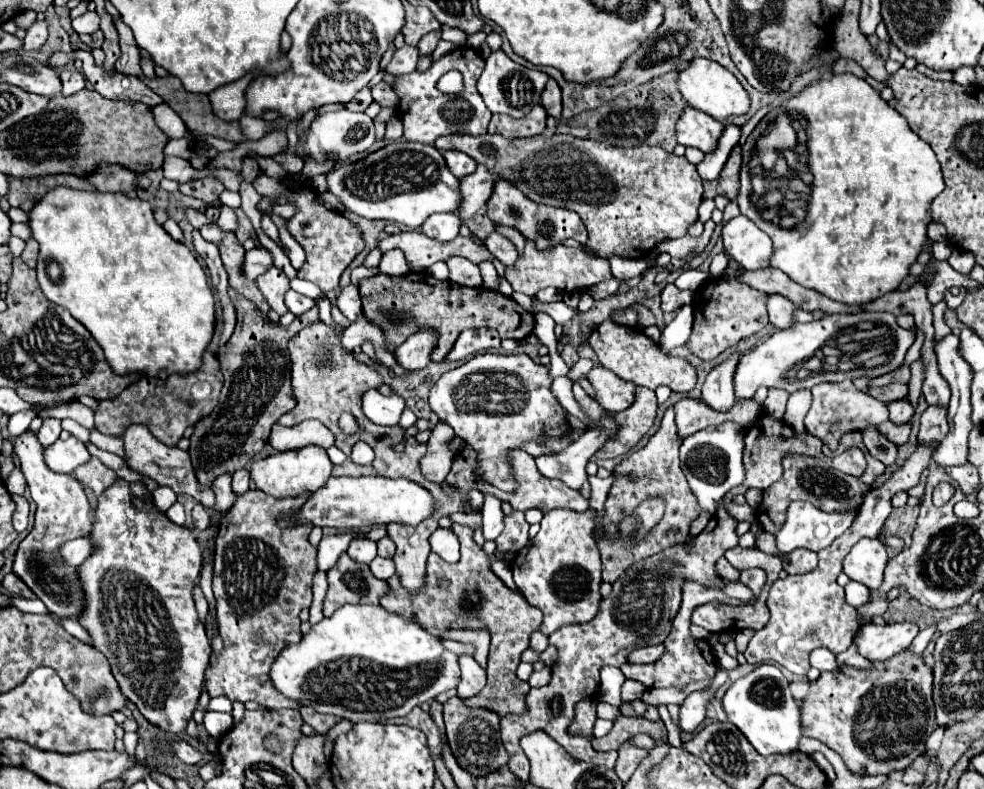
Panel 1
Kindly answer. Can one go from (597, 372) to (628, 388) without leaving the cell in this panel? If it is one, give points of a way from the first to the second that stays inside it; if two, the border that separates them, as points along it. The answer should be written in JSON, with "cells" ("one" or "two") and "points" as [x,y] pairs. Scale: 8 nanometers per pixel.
{"cells":"one","points":[[612,385]]}

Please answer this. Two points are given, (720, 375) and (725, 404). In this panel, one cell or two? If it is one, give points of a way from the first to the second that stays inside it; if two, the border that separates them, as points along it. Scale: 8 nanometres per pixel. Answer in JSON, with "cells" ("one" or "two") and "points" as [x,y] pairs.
{"cells":"one","points":[[725,389]]}

